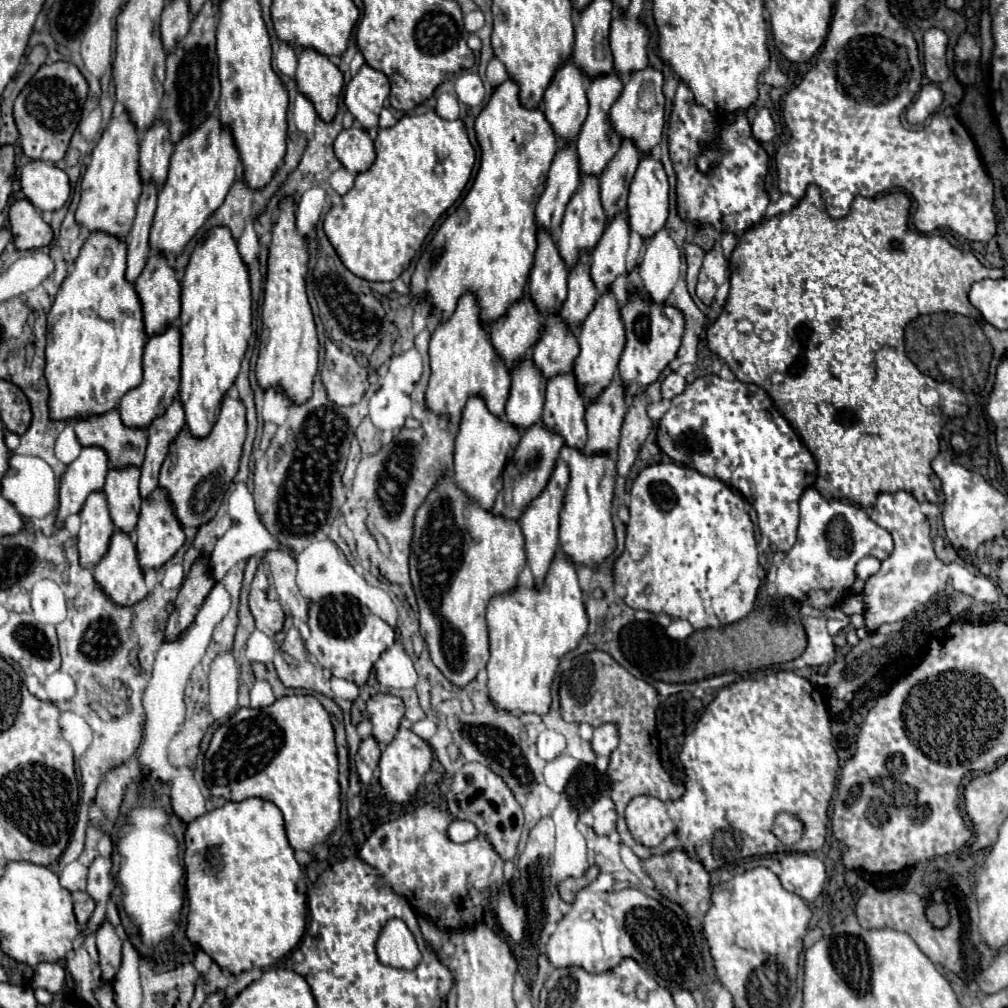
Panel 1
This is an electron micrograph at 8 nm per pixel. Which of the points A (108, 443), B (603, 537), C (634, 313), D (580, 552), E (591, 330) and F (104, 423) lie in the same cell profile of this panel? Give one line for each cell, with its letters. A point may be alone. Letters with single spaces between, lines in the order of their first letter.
A F
B D
C
E

